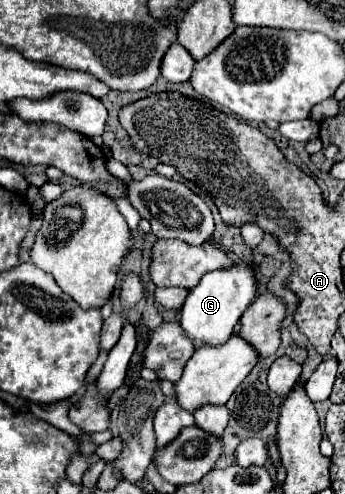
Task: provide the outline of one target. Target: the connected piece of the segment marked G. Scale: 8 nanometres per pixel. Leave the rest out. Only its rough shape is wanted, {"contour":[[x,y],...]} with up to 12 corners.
{"contour":[[254,267],[212,271],[178,321],[194,345],[230,339],[254,299]]}

